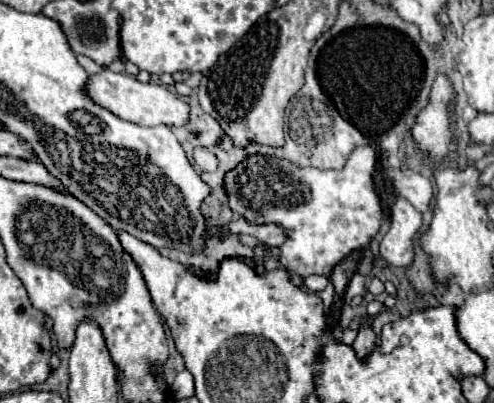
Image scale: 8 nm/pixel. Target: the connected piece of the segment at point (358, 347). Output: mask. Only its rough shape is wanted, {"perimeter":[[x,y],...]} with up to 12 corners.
{"perimeter":[[361,325],[353,349],[365,357],[375,347],[371,325]]}

